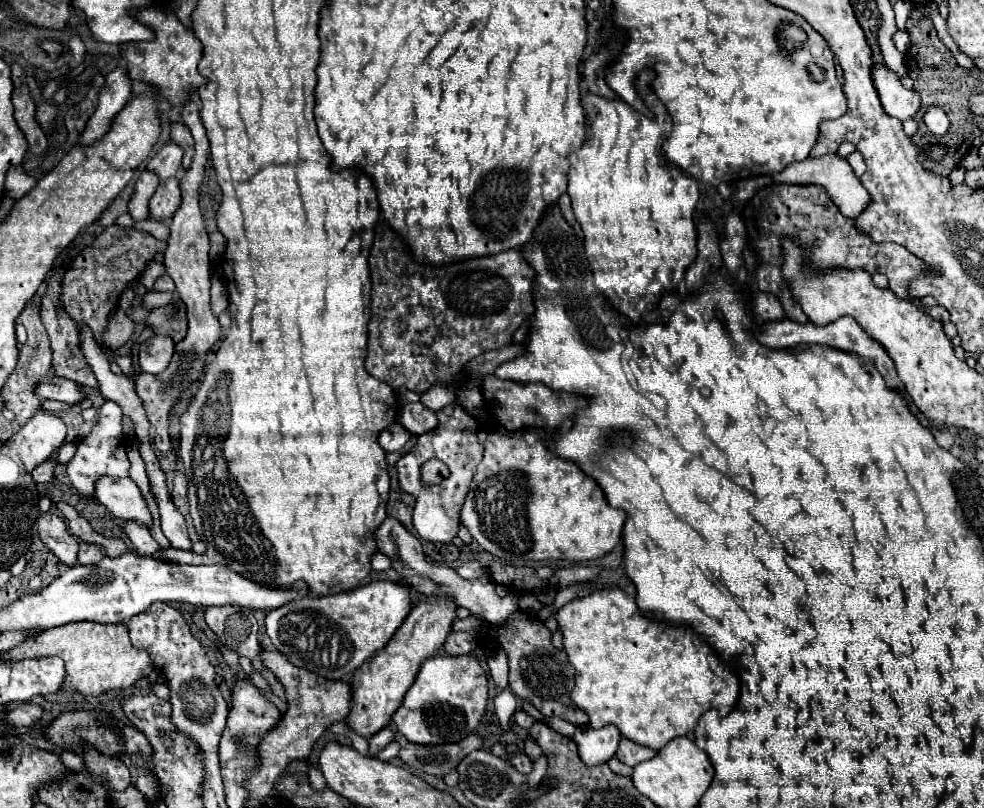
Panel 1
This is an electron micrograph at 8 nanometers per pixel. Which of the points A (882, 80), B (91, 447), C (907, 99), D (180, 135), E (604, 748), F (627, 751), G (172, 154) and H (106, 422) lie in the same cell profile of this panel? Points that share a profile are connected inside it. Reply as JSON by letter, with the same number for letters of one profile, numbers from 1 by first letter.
{"A":1,"B":2,"C":1,"D":3,"E":4,"F":5,"G":6,"H":2}

